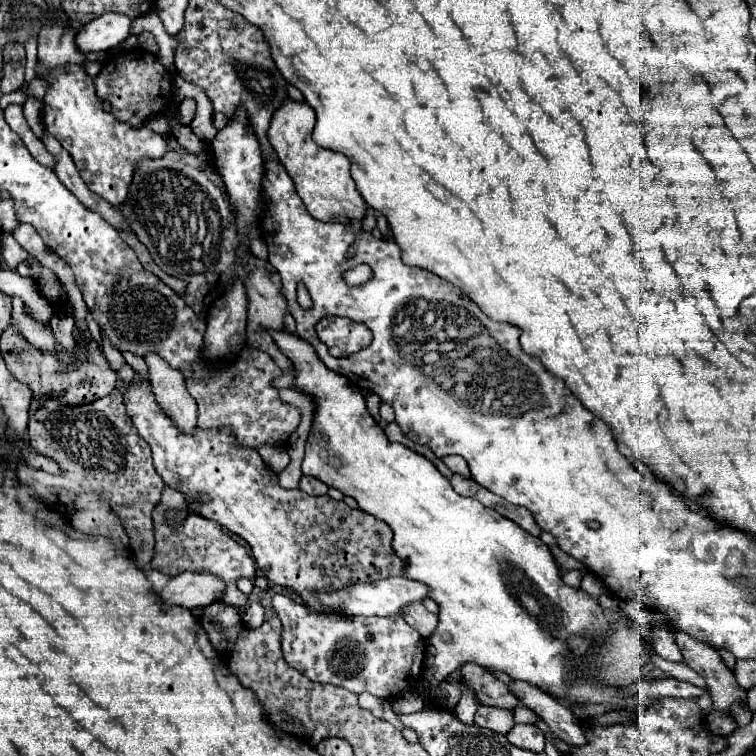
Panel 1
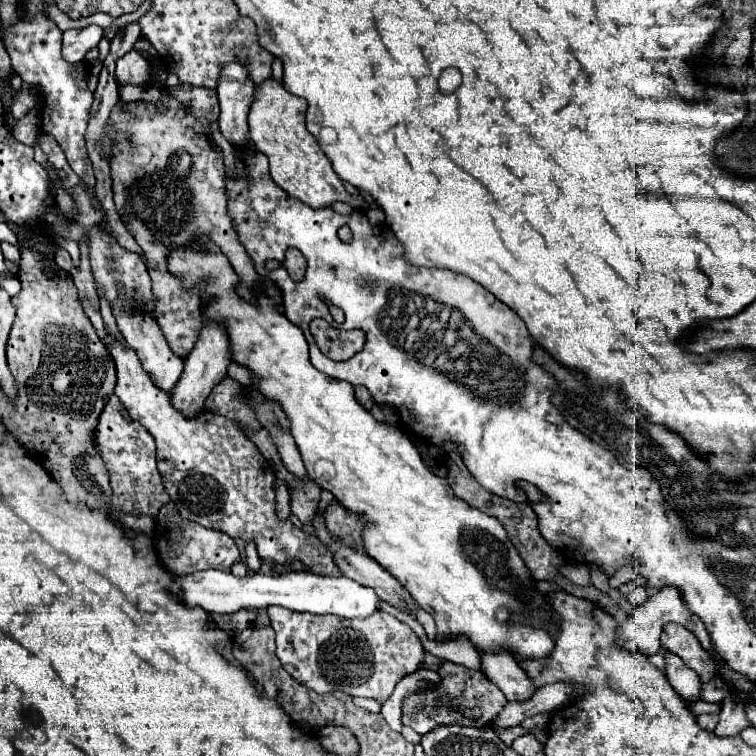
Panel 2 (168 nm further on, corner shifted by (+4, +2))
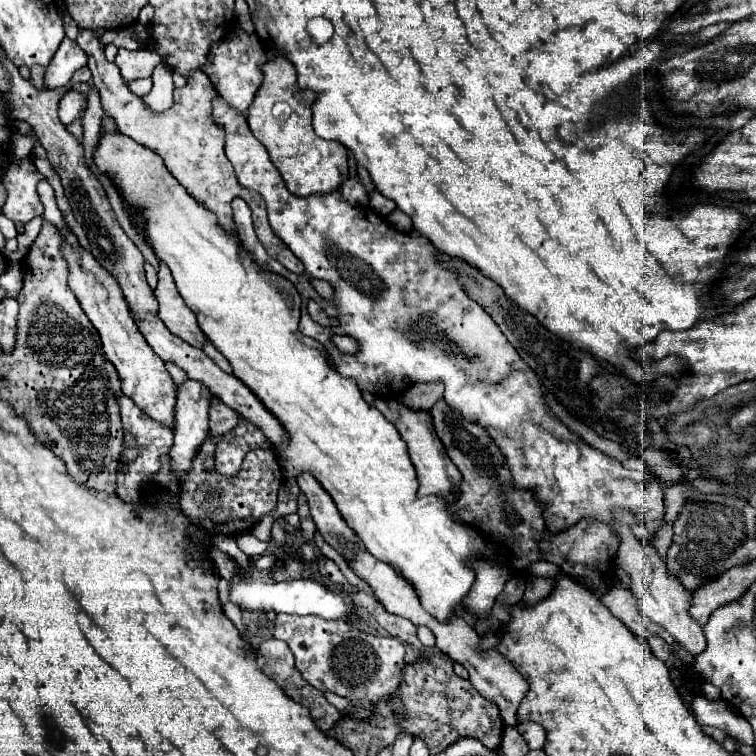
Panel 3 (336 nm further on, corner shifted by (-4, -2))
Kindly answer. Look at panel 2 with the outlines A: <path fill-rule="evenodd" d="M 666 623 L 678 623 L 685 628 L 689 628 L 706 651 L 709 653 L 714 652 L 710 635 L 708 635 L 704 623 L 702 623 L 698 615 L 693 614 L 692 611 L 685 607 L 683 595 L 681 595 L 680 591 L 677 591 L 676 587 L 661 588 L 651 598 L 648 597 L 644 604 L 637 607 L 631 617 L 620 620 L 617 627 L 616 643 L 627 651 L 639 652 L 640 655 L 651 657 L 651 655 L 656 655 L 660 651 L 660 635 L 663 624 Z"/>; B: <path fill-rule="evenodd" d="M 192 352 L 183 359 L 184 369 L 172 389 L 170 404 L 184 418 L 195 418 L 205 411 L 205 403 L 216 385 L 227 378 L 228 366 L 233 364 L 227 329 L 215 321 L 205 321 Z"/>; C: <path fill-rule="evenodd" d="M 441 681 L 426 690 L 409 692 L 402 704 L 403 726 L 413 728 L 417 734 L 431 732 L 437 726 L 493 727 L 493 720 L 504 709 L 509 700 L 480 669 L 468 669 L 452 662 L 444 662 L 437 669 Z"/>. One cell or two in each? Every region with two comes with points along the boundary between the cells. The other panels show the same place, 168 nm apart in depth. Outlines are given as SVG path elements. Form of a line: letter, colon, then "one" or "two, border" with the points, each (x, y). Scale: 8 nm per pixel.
A: one
B: one
C: one

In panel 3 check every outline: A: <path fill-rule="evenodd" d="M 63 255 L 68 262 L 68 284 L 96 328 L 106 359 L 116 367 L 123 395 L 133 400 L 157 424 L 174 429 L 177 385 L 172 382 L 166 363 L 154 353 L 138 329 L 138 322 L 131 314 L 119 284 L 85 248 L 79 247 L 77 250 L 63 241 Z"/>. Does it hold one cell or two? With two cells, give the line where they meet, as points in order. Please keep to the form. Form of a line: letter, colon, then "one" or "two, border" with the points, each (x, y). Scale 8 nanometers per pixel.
A: one

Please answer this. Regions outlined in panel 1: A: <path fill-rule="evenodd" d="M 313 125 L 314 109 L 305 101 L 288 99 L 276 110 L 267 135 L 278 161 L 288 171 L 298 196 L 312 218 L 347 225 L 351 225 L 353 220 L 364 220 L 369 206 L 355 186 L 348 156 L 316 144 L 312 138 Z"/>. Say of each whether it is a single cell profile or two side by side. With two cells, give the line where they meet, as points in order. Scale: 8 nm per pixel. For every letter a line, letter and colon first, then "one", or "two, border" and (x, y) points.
A: one

